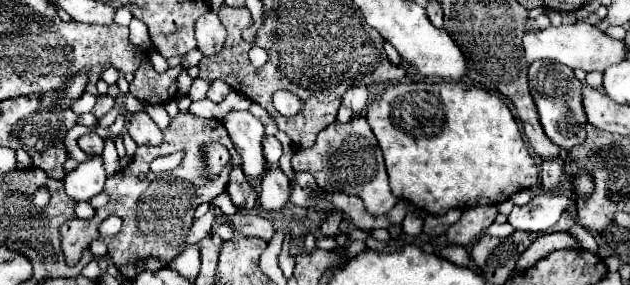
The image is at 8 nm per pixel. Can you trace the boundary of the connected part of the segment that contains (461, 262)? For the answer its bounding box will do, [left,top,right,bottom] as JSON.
[440,245,470,267]

